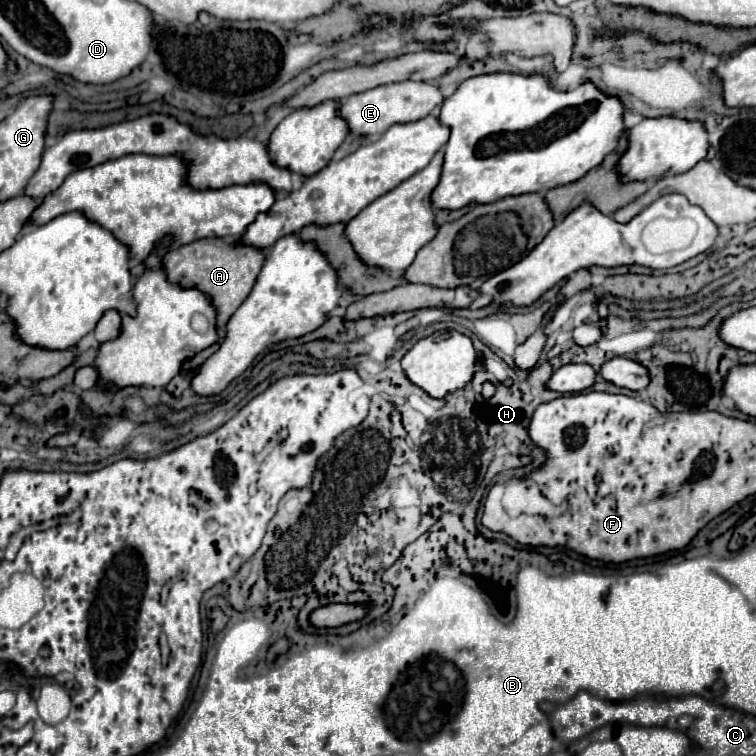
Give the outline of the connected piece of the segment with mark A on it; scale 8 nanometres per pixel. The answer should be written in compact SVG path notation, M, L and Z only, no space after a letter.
M202 238L194 240L190 244L178 246L174 250L168 250L162 256L162 268L166 270L166 280L172 284L178 284L182 288L198 288L202 294L206 294L212 300L212 306L216 308L216 330L222 338L224 326L228 318L234 314L234 310L246 300L250 294L256 276L260 274L264 264L264 252L252 246L232 246L230 242L222 238Z

